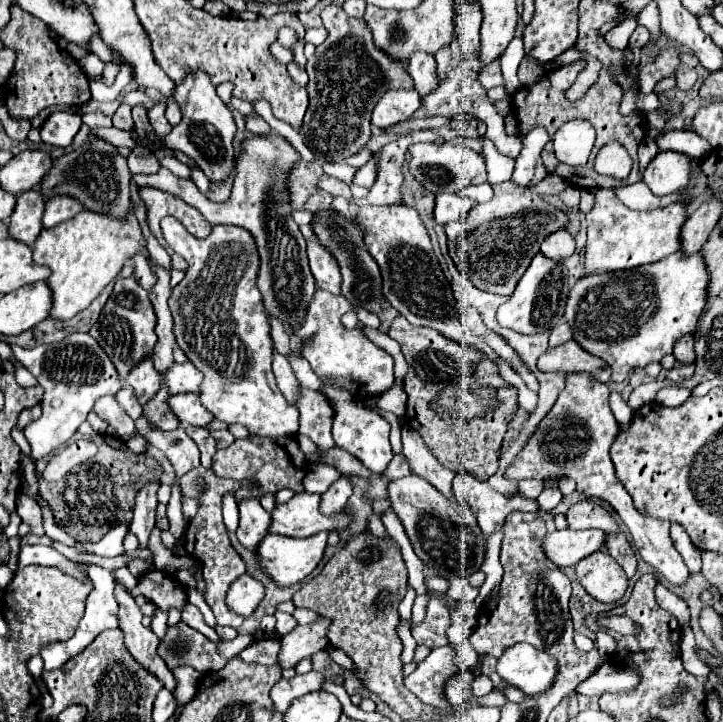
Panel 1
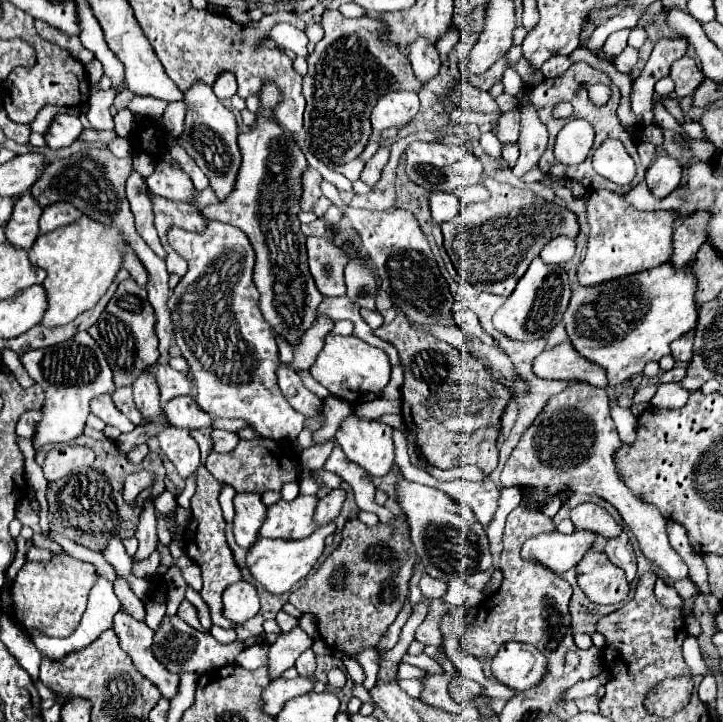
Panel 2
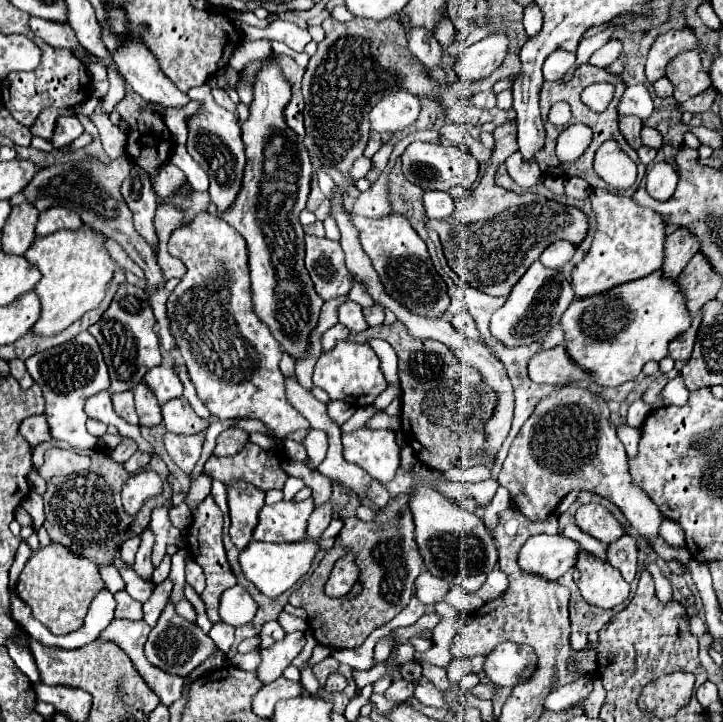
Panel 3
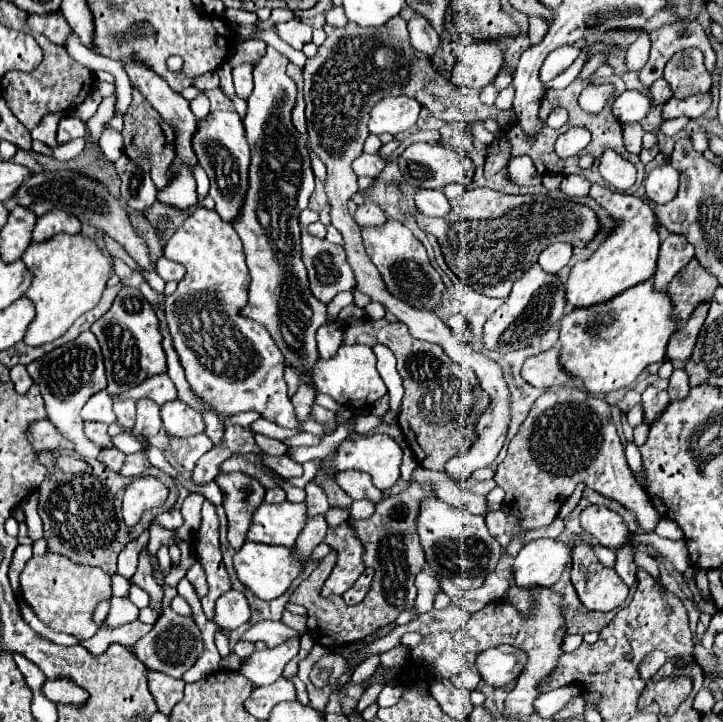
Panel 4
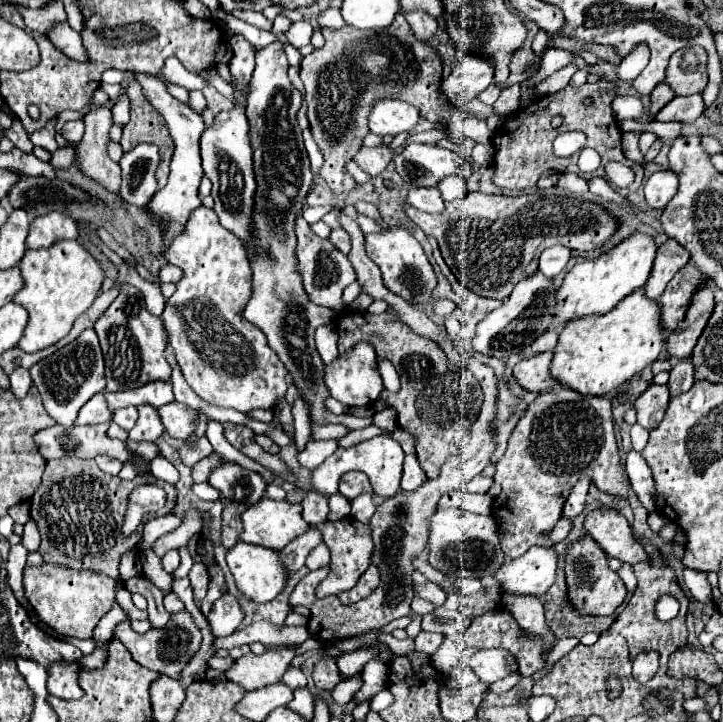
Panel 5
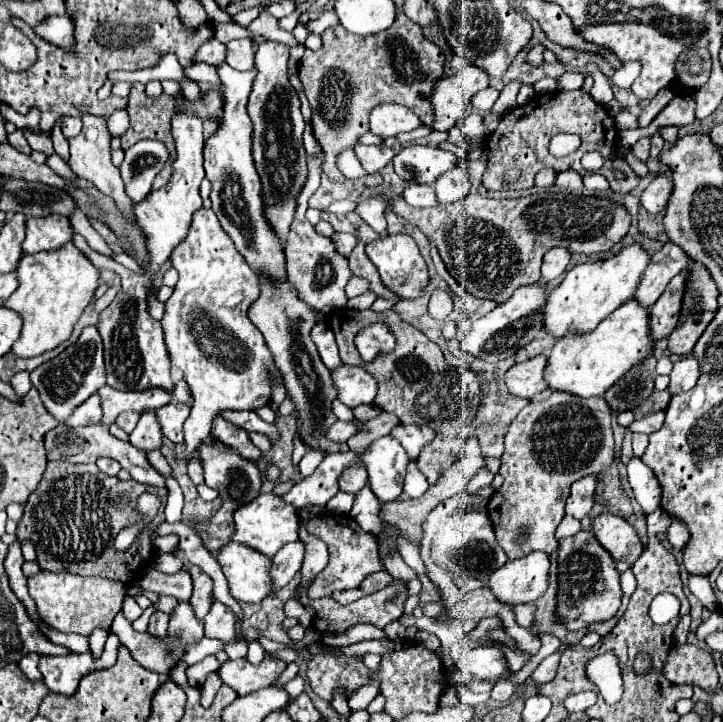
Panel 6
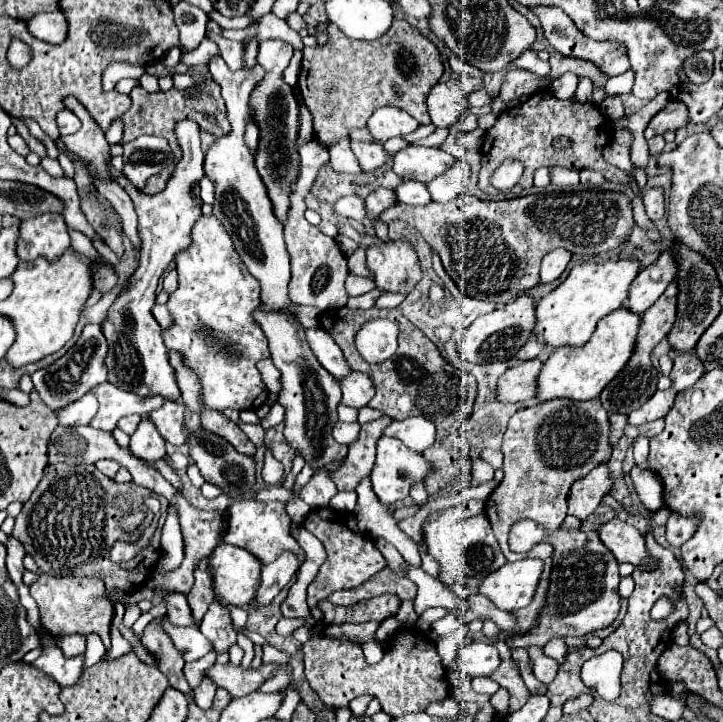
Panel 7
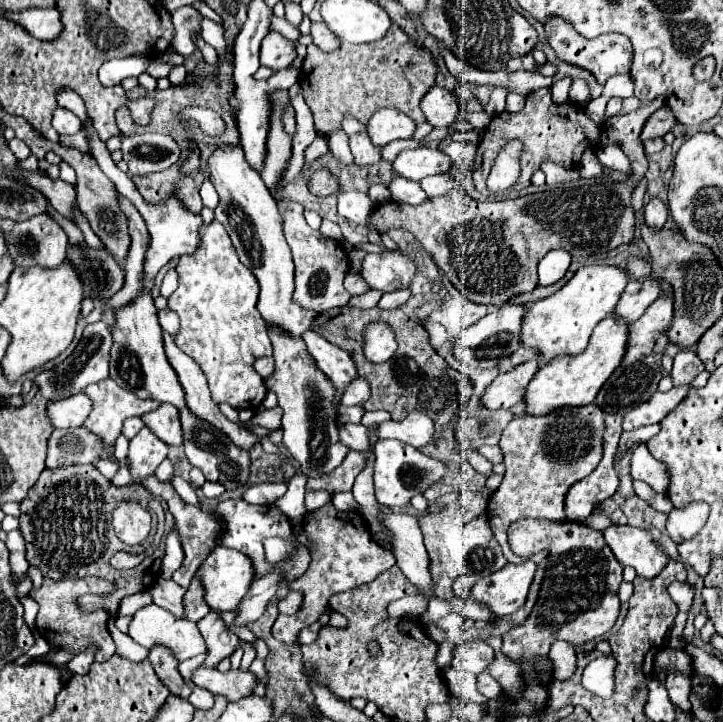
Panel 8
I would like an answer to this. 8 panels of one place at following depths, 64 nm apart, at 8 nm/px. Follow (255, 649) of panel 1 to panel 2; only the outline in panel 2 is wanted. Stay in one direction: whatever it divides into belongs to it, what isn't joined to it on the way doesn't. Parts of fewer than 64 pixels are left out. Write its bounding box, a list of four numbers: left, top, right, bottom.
[236,642,270,670]

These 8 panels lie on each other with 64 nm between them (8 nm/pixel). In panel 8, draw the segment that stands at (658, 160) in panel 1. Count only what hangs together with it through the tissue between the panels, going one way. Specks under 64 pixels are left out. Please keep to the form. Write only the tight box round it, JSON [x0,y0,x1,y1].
[644,198,668,228]

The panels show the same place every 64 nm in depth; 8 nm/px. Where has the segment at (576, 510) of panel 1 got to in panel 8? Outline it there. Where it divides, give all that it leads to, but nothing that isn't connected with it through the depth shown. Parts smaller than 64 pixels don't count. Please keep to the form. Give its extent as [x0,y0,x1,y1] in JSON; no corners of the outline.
[604,524,668,578]

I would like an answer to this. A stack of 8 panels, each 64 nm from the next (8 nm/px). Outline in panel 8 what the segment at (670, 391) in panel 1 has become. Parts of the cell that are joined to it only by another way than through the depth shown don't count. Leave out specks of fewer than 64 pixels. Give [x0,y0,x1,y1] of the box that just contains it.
[670,350,704,386]

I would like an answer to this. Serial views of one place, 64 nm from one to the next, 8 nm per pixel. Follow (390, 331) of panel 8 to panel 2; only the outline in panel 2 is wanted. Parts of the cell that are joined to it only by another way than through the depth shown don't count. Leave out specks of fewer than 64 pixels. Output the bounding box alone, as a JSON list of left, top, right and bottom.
[310,332,392,404]

